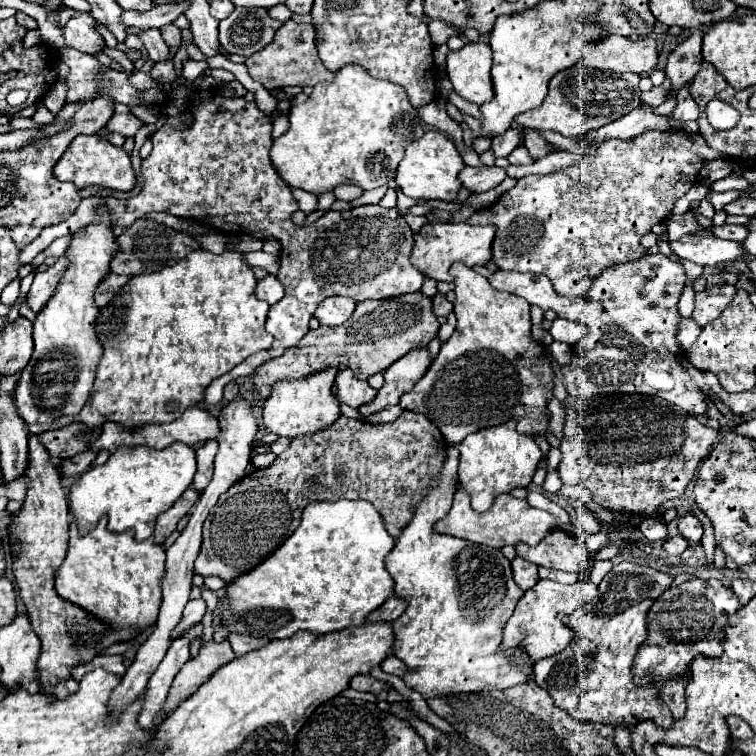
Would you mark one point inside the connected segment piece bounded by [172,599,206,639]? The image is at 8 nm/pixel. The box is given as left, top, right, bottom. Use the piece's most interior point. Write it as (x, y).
(195, 610)

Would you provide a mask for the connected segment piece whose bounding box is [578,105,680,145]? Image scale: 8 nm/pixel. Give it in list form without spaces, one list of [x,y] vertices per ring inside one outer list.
[[[640,105],[632,109],[626,117],[620,117],[618,121],[612,121],[610,125],[604,125],[602,129],[590,131],[586,135],[580,135],[578,141],[584,145],[600,145],[610,139],[620,139],[620,141],[632,141],[634,137],[646,133],[646,131],[666,131],[666,133],[678,133],[680,129],[672,127],[668,117],[656,117],[654,107]]]

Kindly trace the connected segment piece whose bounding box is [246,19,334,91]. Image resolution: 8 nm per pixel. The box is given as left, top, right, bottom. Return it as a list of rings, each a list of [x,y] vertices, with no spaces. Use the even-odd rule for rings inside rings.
[[[292,19],[276,31],[276,37],[270,43],[270,47],[246,59],[246,67],[248,67],[250,77],[260,81],[268,91],[282,89],[288,85],[312,85],[314,87],[316,83],[322,83],[322,81],[328,81],[328,83],[334,81],[334,73],[328,71],[318,57],[312,25],[298,25]]]

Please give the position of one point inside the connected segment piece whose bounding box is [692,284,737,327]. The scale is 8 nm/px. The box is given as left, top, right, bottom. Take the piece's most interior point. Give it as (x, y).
(711, 302)

